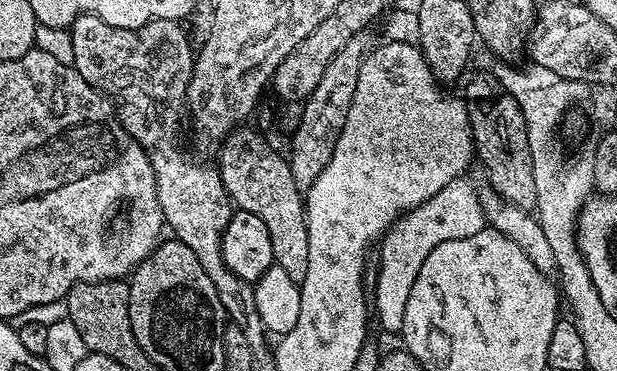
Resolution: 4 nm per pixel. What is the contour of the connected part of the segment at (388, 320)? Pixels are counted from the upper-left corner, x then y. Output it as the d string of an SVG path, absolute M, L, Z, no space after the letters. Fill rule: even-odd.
M469 178L447 182L443 190L409 212L398 215L393 221L393 227L380 241L381 265L377 268L377 281L373 284L373 290L371 284L371 308L376 323L377 320L381 323L383 331L400 333L403 313L407 310L407 298L411 298L411 286L415 286L419 266L427 262L427 254L431 254L435 246L443 246L443 242L471 238L471 234L479 234L485 227L485 207L481 204L481 192Z

